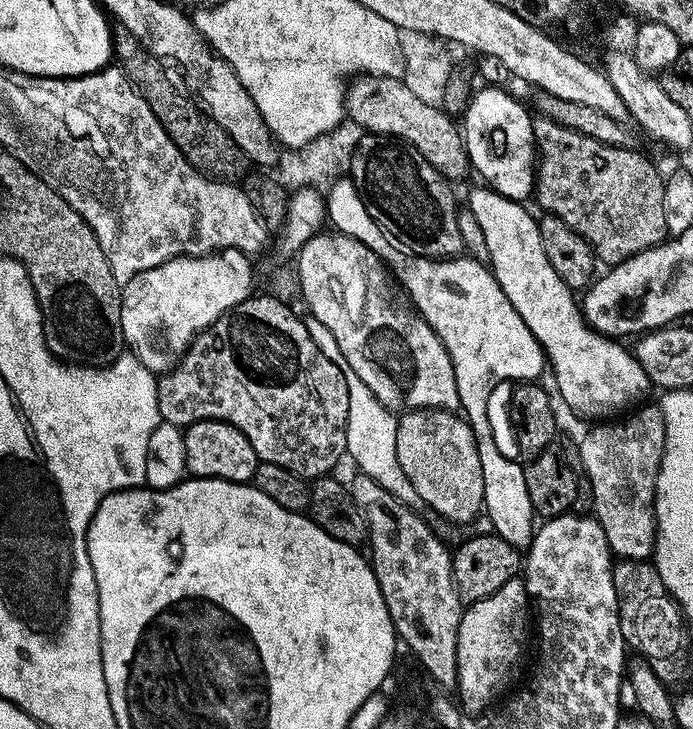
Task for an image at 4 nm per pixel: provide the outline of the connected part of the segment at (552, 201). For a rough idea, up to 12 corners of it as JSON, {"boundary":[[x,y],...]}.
{"boundary":[[543,118],[534,200],[615,266],[669,235],[646,157]]}

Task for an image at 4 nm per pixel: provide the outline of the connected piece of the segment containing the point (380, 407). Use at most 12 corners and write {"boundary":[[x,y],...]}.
{"boundary":[[354,374],[347,455],[365,476],[411,497],[396,453],[397,417]]}

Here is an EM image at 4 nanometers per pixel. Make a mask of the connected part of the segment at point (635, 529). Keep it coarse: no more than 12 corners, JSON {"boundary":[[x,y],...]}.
{"boundary":[[659,407],[580,440],[595,519],[617,557],[656,546]]}

